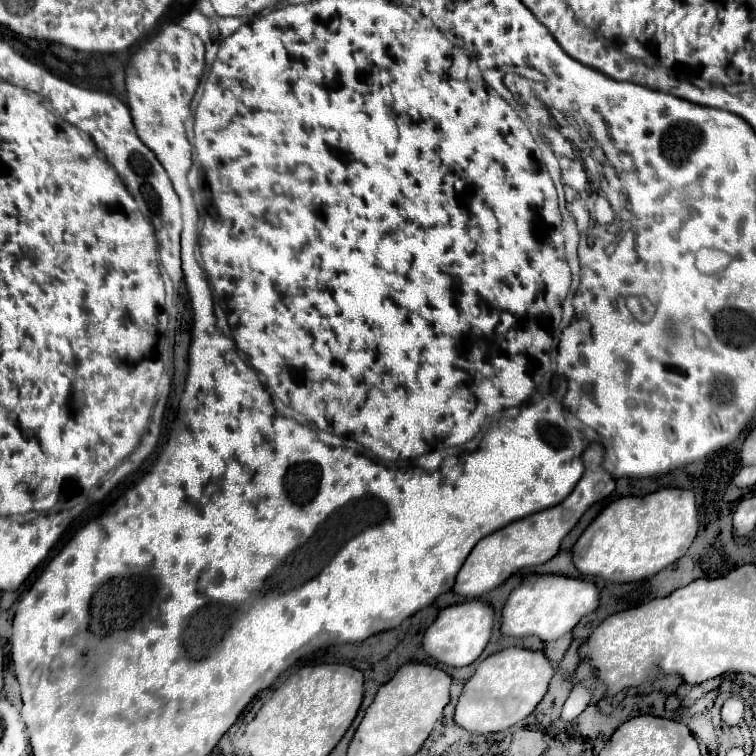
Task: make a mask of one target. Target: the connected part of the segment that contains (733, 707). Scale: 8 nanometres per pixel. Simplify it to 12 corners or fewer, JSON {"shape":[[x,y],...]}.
{"shape":[[730,697],[722,705],[722,719],[738,725],[744,719],[744,703]]}

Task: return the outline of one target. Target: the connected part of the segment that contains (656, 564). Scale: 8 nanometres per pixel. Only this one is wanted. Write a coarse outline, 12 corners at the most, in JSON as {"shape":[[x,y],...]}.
{"shape":[[692,489],[620,497],[580,535],[574,565],[640,581],[692,545]]}

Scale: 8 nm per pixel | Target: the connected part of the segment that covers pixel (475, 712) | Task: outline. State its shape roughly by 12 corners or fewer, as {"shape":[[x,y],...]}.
{"shape":[[542,651],[486,657],[454,721],[496,733],[526,719],[554,675]]}

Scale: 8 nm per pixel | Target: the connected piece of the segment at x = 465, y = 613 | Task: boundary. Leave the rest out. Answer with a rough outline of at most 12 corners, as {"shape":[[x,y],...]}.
{"shape":[[464,601],[440,611],[424,651],[440,663],[474,663],[490,641],[494,609]]}

